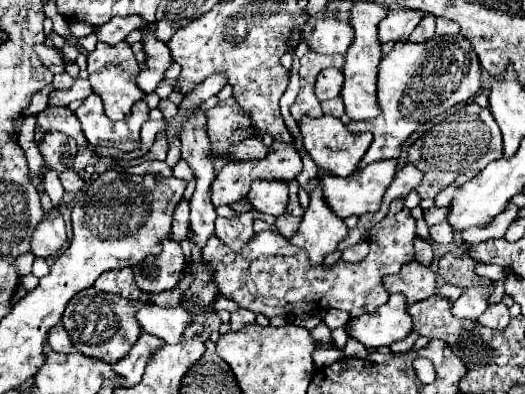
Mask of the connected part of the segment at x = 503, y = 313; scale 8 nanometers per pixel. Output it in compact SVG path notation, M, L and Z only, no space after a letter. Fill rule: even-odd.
M495 304L495 306L489 306L481 318L479 318L479 324L485 324L487 328L493 328L493 330L505 330L507 324L509 324L509 308L505 304Z

